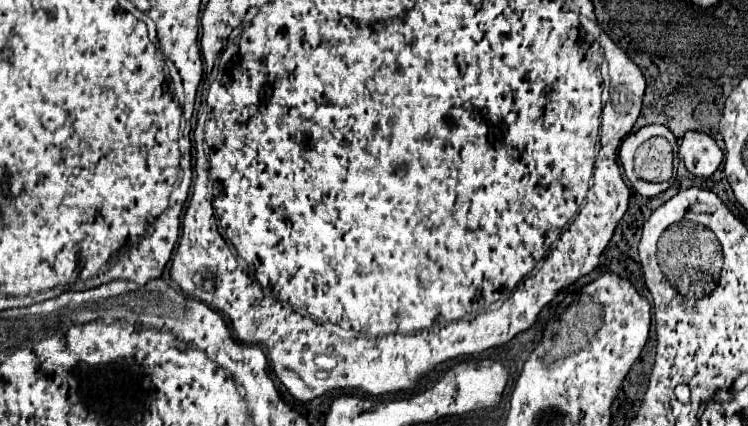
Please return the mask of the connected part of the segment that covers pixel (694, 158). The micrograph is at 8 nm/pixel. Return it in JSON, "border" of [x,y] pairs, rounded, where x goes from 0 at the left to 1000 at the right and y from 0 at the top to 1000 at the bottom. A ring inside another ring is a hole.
{"border":[[[918,310],[913,319],[908,366],[916,380],[916,394],[934,418],[948,418],[967,376],[964,347],[940,310]]]}

